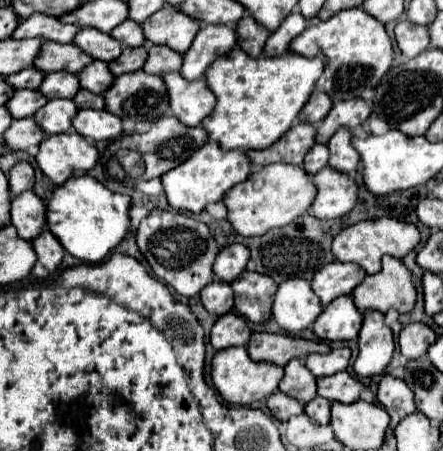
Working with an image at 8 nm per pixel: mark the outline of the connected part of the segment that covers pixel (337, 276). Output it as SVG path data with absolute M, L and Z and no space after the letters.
M333 261L319 269L311 281L311 289L321 299L321 305L329 305L339 295L349 295L365 277L365 271L355 263Z

